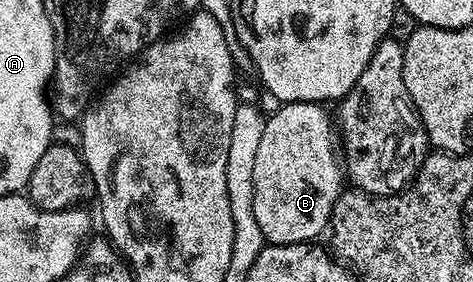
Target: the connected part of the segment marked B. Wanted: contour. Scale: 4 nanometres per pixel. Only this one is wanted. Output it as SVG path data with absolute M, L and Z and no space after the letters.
M289 101L283 103L277 115L267 118L265 132L261 135L261 144L257 147L257 156L253 166L253 215L257 218L257 227L261 227L261 235L268 245L302 245L314 242L315 237L324 236L325 230L331 224L331 212L335 206L335 200L345 189L345 165L341 160L341 141L337 136L337 125L326 113L322 104L313 101Z

